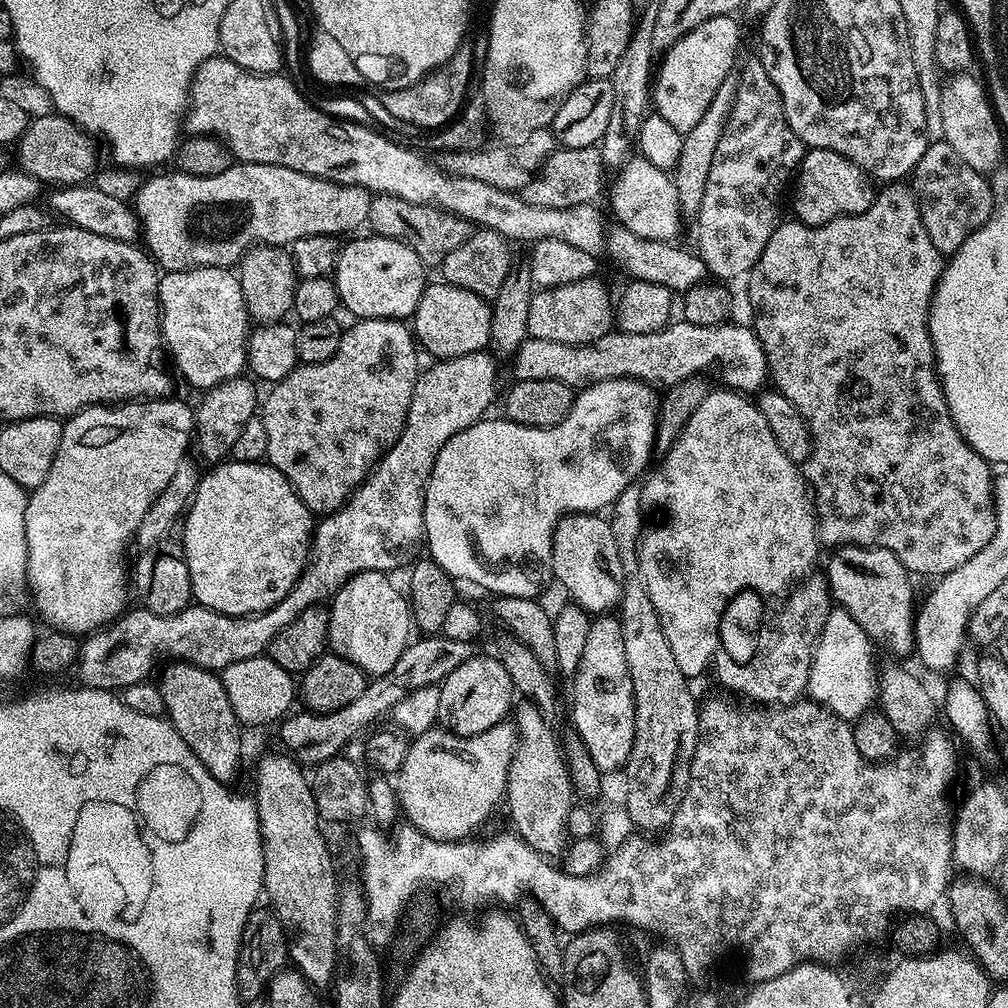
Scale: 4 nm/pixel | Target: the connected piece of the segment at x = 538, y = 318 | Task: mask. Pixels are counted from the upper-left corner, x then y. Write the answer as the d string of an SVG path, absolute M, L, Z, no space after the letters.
M589 278L563 284L557 288L536 290L530 302L528 335L546 338L546 342L589 344L614 328L614 296L599 284L599 279Z

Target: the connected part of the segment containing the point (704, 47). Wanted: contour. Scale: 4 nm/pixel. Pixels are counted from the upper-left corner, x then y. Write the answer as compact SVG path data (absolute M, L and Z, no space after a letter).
M709 16L706 22L702 22L694 30L690 30L680 41L663 53L664 61L659 61L658 71L654 76L654 108L674 130L685 133L694 130L694 125L700 121L702 114L710 107L710 101L714 94L718 94L718 86L726 82L728 76L733 75L736 64L736 55L740 52L740 28L736 25L737 17Z

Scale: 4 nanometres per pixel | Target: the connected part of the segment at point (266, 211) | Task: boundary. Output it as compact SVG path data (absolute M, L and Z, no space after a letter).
M243 162L233 163L231 168L222 170L222 174L214 174L213 176L195 176L194 174L186 174L179 170L171 170L172 172L164 172L161 176L152 176L149 180L145 179L134 195L134 211L136 219L139 221L140 231L142 233L143 247L148 255L154 261L157 269L164 272L185 272L191 268L226 268L231 269L233 266L239 265L239 262L246 253L246 245L244 240L256 240L260 246L291 246L298 238L306 238L307 236L335 236L343 237L343 232L352 232L355 228L364 228L368 223L368 215L370 214L370 202L373 193L368 192L365 188L356 186L346 186L345 184L335 184L329 180L323 180L317 176L310 174L302 174L298 170L290 170L286 166L274 166L273 164L245 164Z

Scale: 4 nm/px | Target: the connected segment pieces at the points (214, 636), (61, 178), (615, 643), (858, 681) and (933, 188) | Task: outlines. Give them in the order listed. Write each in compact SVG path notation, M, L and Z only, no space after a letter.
M491 351L462 354L461 357L437 359L432 365L425 367L417 375L412 401L408 407L408 416L404 419L404 428L400 435L392 441L390 447L376 461L374 467L365 476L360 487L345 500L341 508L329 512L324 520L315 525L312 537L312 550L308 563L304 565L298 582L270 610L258 612L254 616L227 616L209 608L203 608L193 603L172 616L159 616L143 606L125 611L110 624L87 633L79 641L78 651L74 659L74 671L81 685L86 688L107 688L109 690L123 690L130 684L137 684L139 680L148 680L148 671L156 658L156 651L165 648L168 652L178 652L185 659L204 668L222 670L234 662L242 662L246 658L263 656L267 653L270 642L278 630L290 626L302 610L323 605L331 601L337 590L344 587L344 583L351 576L360 572L382 572L392 574L395 568L407 569L421 555L425 547L424 539L424 488L432 476L434 462L438 458L438 450L450 442L454 434L474 426L485 419L488 407L496 396L496 364L492 361Z
M59 114L40 116L29 123L22 138L15 145L19 171L48 186L67 186L85 183L97 171L96 148L93 137L72 120Z
M600 614L592 620L590 634L586 634L586 646L582 646L582 662L578 664L572 684L572 724L580 735L579 743L590 754L594 766L601 773L616 772L632 758L632 747L636 741L636 707L634 686L630 678L630 666L626 666L626 651L622 646L622 626L612 614Z
M833 607L812 653L807 695L841 720L859 721L878 700L876 656L872 647L874 641L858 622L854 622L852 615L845 608Z
M943 142L929 143L926 154L910 173L910 187L920 207L922 226L926 226L930 242L945 258L951 258L966 238L988 221L994 207L994 189L985 173L974 170L954 146Z

